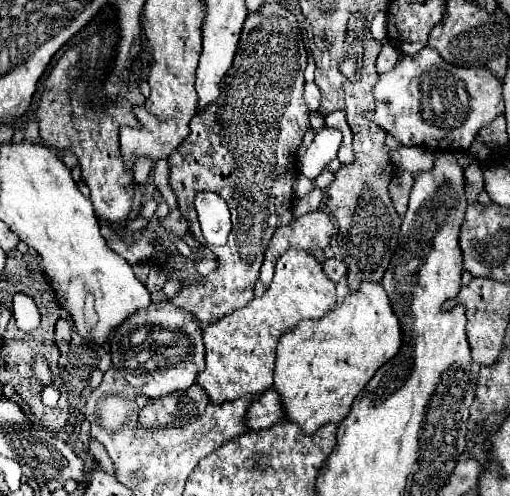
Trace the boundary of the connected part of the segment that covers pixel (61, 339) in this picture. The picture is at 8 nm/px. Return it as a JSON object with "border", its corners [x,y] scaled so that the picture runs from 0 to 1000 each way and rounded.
{"border":[[[133,643],[110,647],[110,696],[122,712],[137,704],[137,667],[141,667],[141,651]]]}

